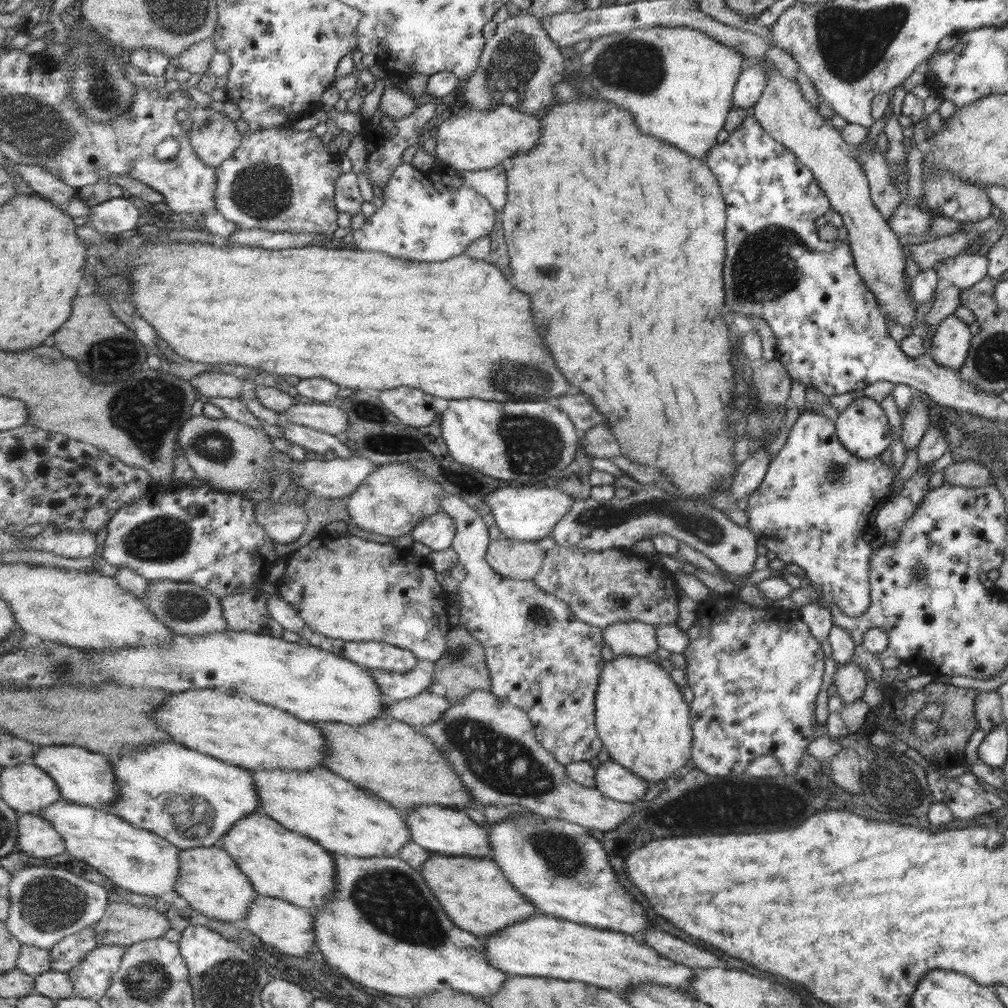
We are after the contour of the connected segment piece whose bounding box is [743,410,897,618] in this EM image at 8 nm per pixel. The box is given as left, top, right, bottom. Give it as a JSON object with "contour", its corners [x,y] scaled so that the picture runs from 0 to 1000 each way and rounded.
{"contour":[[[806,407],[793,410],[778,441],[762,458],[755,480],[741,494],[737,509],[754,547],[769,549],[769,560],[790,560],[799,568],[797,581],[814,588],[842,613],[856,611],[862,599],[862,552],[873,536],[867,523],[868,513],[885,488],[888,467],[884,458],[878,461],[871,454],[854,456],[840,448],[831,438],[827,419]]]}

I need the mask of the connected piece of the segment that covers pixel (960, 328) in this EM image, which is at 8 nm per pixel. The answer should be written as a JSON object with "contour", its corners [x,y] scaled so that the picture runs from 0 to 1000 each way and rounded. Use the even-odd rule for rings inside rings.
{"contour":[[[946,313],[938,313],[923,333],[919,351],[926,359],[950,369],[959,353],[963,334],[957,320]]]}

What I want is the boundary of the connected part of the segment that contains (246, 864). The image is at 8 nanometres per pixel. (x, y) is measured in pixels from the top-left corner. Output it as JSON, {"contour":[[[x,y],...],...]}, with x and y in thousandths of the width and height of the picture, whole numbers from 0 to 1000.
{"contour":[[[258,804],[235,814],[220,835],[257,888],[286,893],[310,905],[322,899],[333,888],[335,869],[330,846],[313,833],[289,825]]]}

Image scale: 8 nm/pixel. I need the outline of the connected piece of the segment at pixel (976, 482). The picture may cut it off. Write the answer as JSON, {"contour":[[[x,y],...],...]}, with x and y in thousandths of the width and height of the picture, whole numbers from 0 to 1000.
{"contour":[[[951,457],[935,464],[936,480],[961,484],[983,480],[981,465],[967,457]]]}

